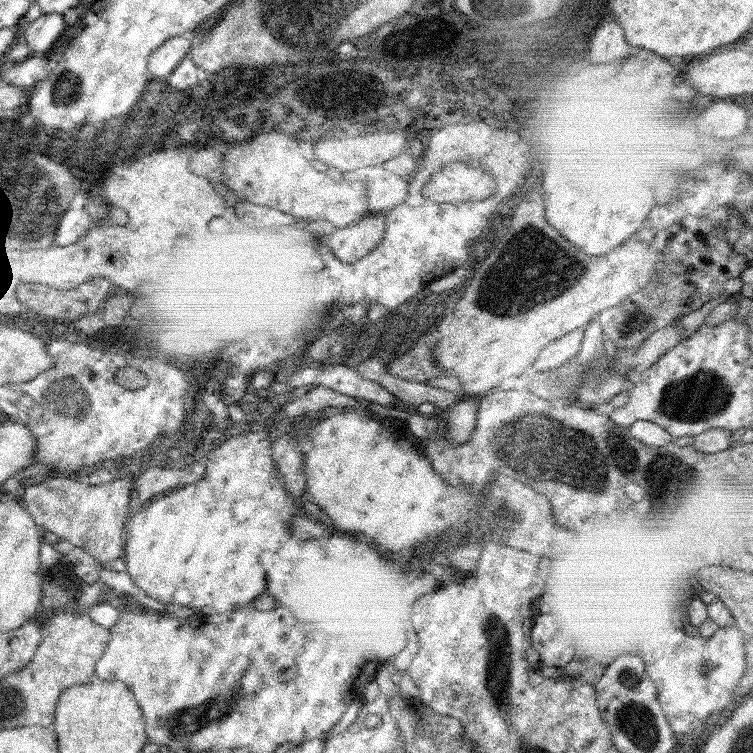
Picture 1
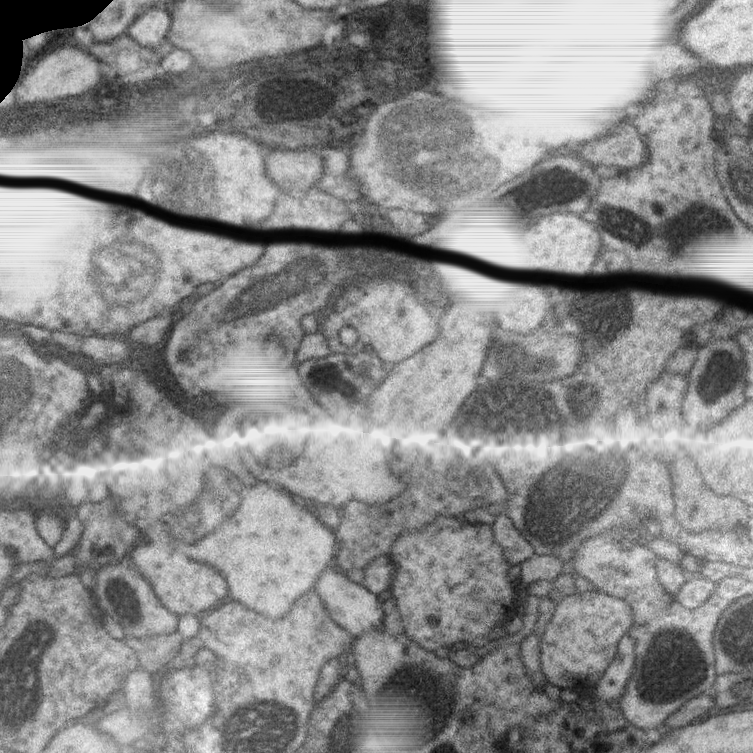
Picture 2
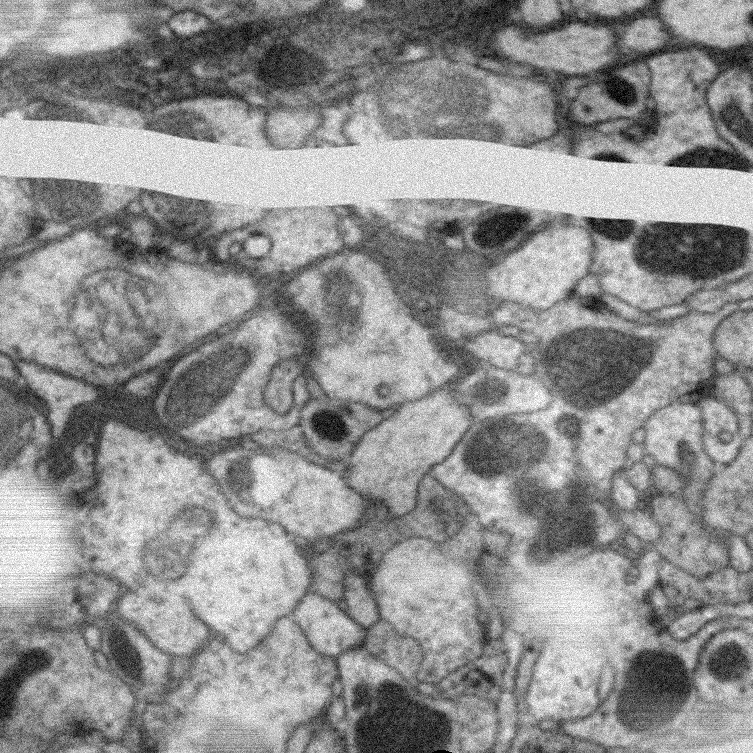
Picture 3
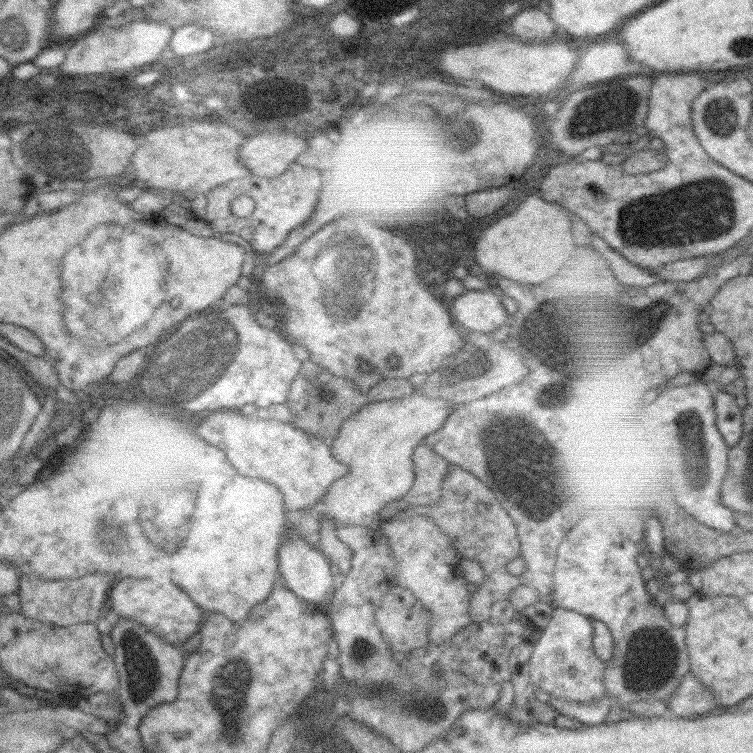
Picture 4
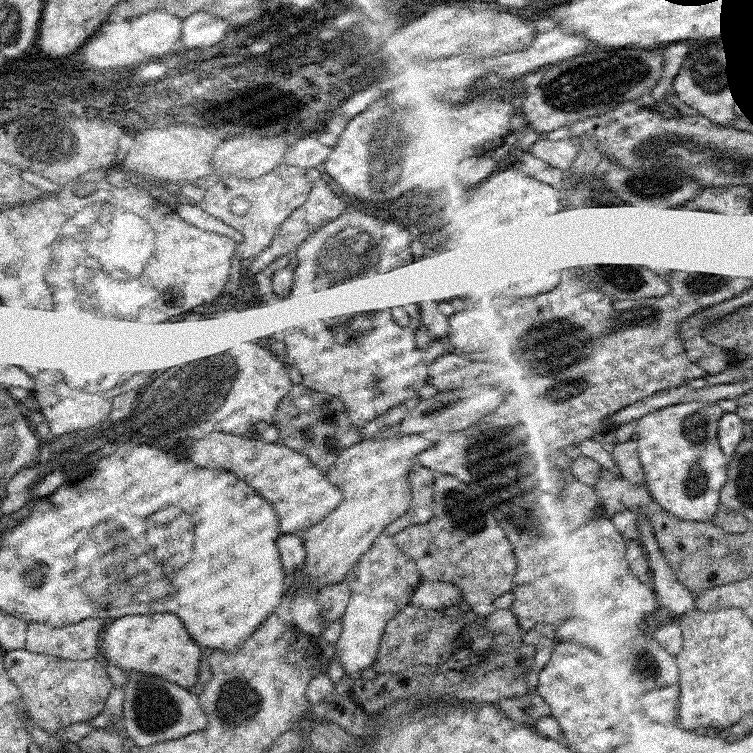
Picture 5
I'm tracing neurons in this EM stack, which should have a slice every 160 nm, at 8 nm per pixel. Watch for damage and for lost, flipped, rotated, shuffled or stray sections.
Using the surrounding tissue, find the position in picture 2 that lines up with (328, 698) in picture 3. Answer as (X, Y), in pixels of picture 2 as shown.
(338, 664)

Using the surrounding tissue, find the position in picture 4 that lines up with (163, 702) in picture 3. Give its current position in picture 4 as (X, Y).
(165, 678)

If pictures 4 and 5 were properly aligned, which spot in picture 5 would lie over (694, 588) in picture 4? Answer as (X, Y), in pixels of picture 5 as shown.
(692, 596)

